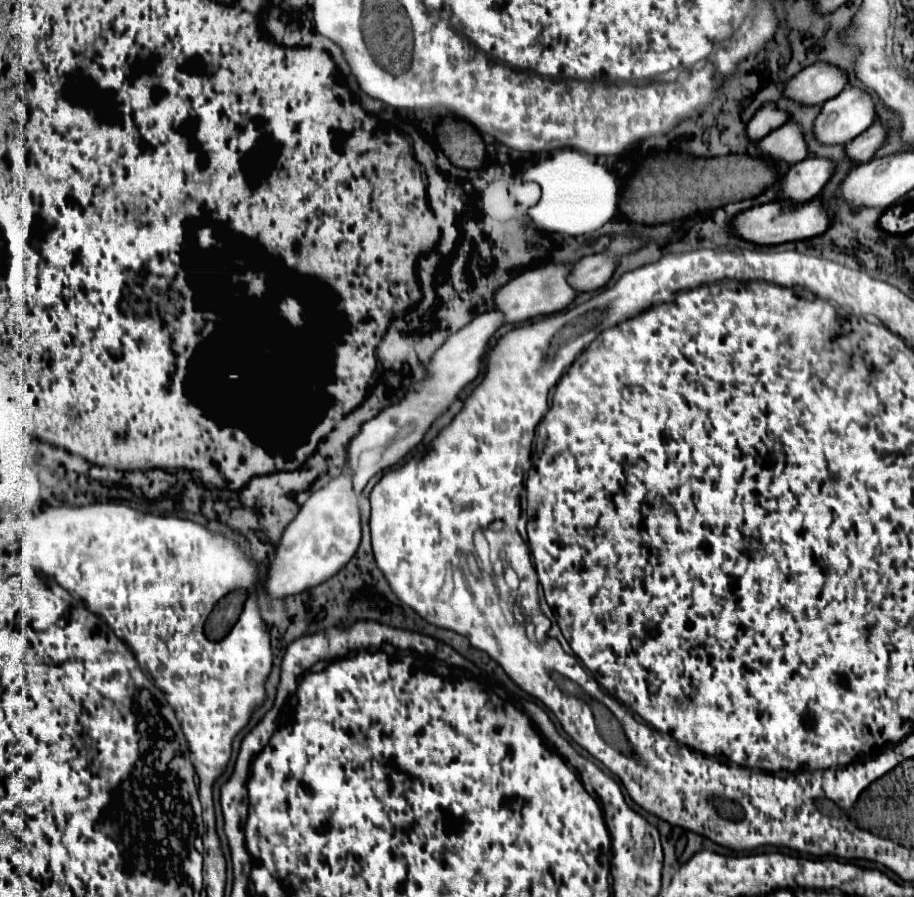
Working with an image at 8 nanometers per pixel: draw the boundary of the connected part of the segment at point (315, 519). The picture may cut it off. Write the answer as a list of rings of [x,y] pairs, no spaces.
[[[340,474],[328,486],[314,492],[298,516],[284,528],[274,546],[268,574],[264,580],[270,598],[284,598],[312,588],[334,576],[356,552],[360,544],[358,496],[352,490],[352,476]]]

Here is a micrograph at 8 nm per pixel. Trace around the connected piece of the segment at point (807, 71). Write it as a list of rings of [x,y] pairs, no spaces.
[[[812,64],[786,82],[784,98],[804,106],[822,106],[826,100],[840,94],[844,86],[844,72],[830,64]]]

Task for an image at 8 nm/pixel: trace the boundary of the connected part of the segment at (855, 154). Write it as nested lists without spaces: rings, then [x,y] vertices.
[[[872,124],[866,132],[862,132],[860,136],[856,136],[852,142],[844,146],[846,156],[856,164],[864,164],[872,160],[874,152],[882,146],[884,138],[886,138],[886,128],[880,124]]]

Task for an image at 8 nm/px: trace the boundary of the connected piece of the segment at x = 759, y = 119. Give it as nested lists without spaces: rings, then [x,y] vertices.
[[[766,104],[766,106],[760,108],[760,110],[754,114],[754,118],[748,122],[748,126],[746,126],[746,136],[748,136],[748,140],[758,142],[758,140],[762,140],[764,136],[768,136],[772,130],[776,130],[778,126],[782,126],[782,124],[786,124],[786,122],[788,122],[788,114],[786,114],[786,112],[774,108],[772,104]]]

